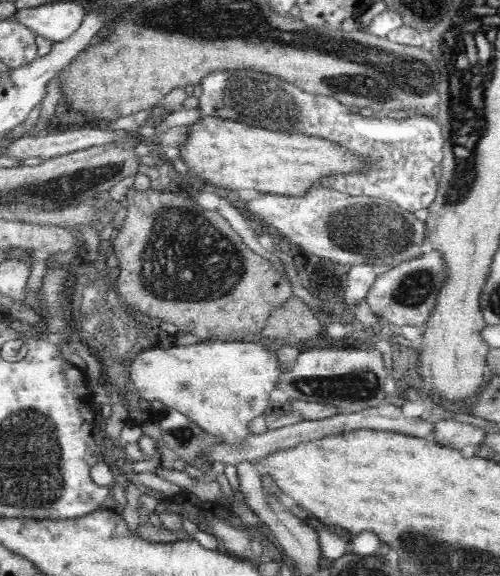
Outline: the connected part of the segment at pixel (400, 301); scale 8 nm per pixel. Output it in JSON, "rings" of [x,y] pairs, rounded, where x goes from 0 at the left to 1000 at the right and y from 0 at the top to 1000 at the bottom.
{"rings":[[[864,434],[838,448],[780,464],[752,479],[732,519],[734,528],[752,549],[786,566],[850,564],[870,533],[890,479],[886,450],[878,438]]]}

